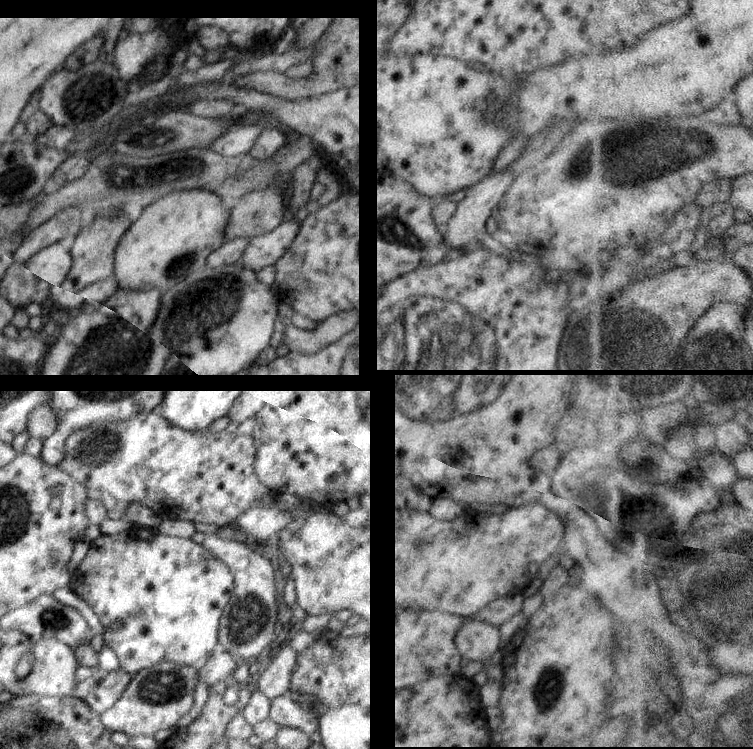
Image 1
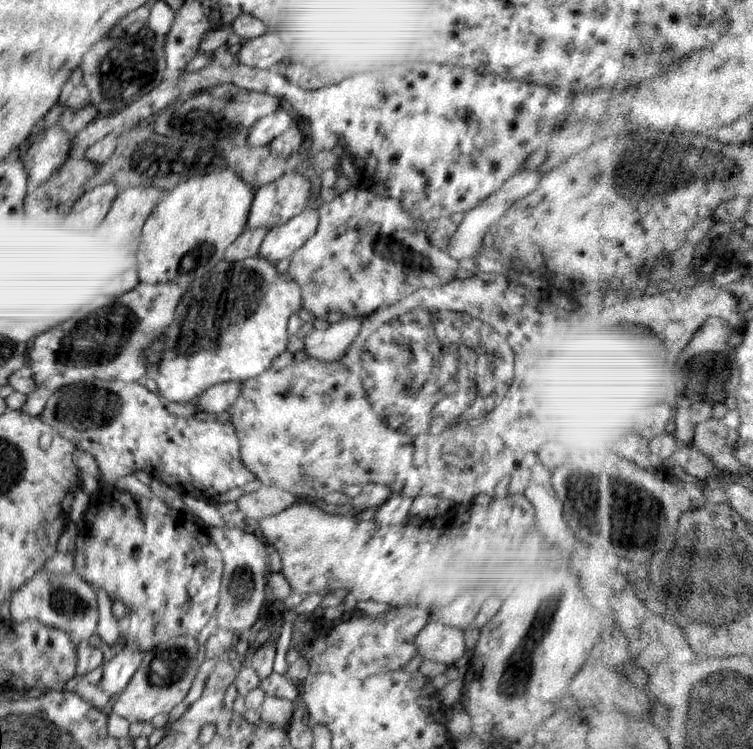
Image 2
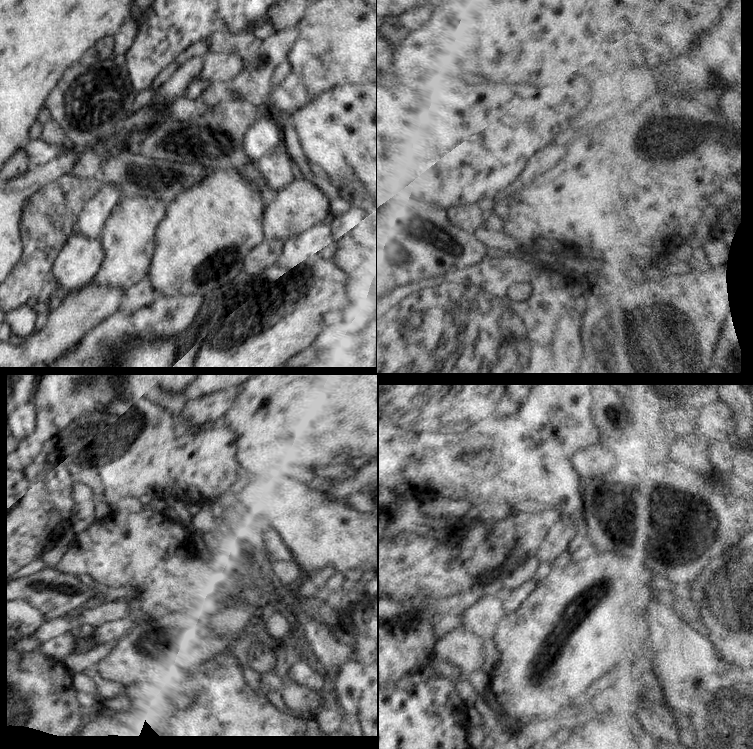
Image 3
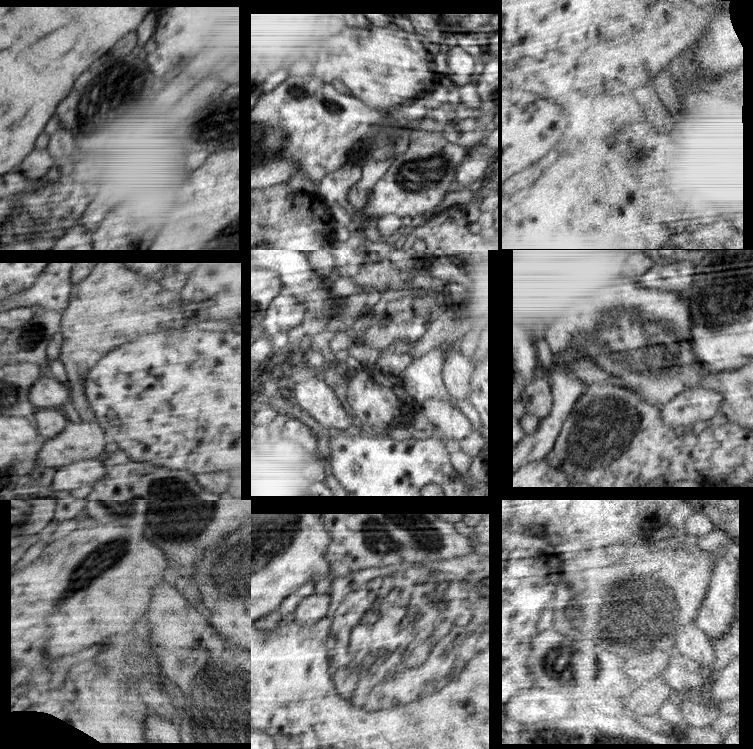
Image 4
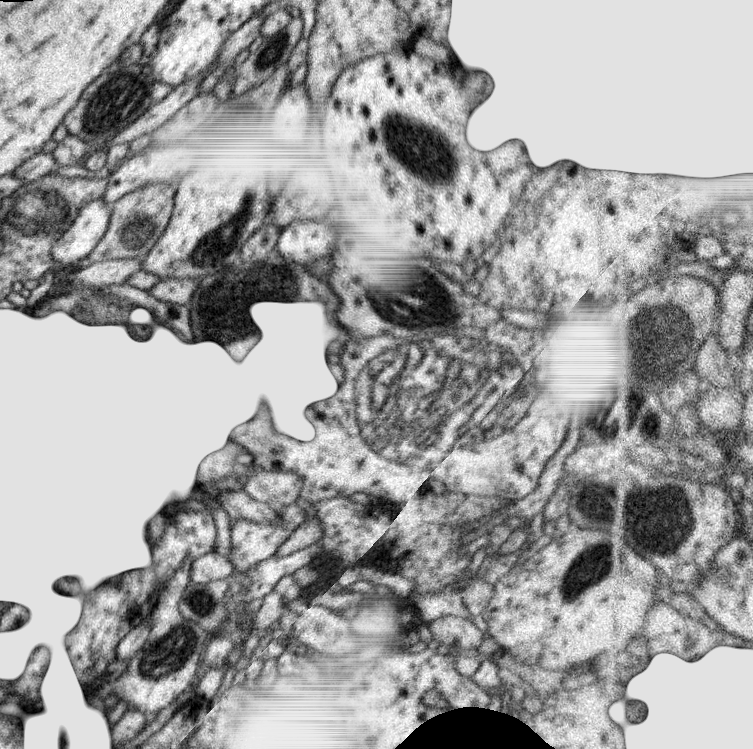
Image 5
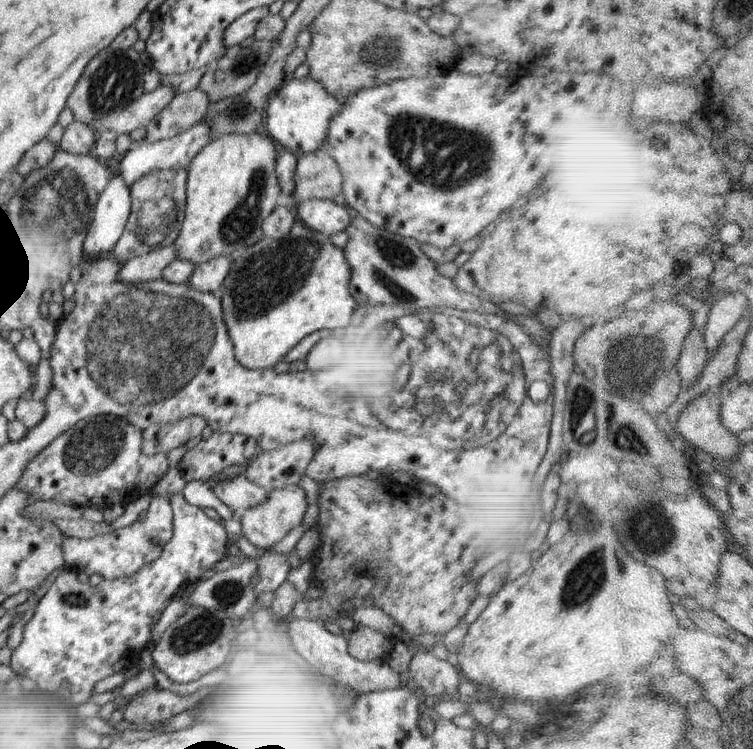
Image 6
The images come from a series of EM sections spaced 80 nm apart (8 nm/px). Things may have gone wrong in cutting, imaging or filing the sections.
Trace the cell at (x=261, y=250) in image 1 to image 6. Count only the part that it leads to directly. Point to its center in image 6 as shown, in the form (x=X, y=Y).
(x=325, y=217)

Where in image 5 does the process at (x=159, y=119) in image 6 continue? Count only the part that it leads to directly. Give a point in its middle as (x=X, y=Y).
(x=197, y=112)

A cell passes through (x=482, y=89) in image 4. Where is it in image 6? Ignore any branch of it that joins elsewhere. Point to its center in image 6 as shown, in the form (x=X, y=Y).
(x=265, y=524)

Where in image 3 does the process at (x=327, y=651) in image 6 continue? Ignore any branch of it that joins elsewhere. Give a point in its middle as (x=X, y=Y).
(x=333, y=653)

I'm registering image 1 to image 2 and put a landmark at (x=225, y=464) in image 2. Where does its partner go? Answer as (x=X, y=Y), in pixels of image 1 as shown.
(x=236, y=480)

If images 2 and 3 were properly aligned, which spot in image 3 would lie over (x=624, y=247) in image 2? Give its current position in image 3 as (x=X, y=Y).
(x=643, y=219)

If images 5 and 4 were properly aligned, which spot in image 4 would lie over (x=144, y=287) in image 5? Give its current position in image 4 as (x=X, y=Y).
(x=647, y=270)

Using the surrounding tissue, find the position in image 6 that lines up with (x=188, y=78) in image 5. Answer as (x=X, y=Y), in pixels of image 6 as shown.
(x=180, y=69)

